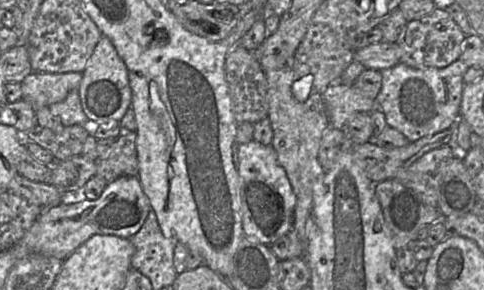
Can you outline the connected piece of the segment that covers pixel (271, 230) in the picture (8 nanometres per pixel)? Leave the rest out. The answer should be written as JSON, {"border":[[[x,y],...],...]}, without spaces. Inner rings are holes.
{"border":[[[255,140],[239,145],[238,175],[241,181],[241,216],[244,235],[265,245],[271,245],[293,229],[297,202],[287,173],[271,146]]]}

